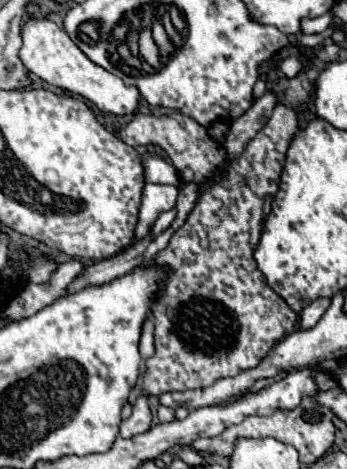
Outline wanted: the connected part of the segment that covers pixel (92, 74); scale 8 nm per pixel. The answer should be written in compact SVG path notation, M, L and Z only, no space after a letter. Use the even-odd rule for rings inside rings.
M46 17L30 19L22 27L22 49L20 49L20 59L40 79L46 83L60 87L68 93L80 95L94 103L100 111L112 113L112 115L132 115L138 109L140 103L140 91L134 85L126 85L120 77L108 73L104 67L92 63L66 35L66 31L48 21Z

